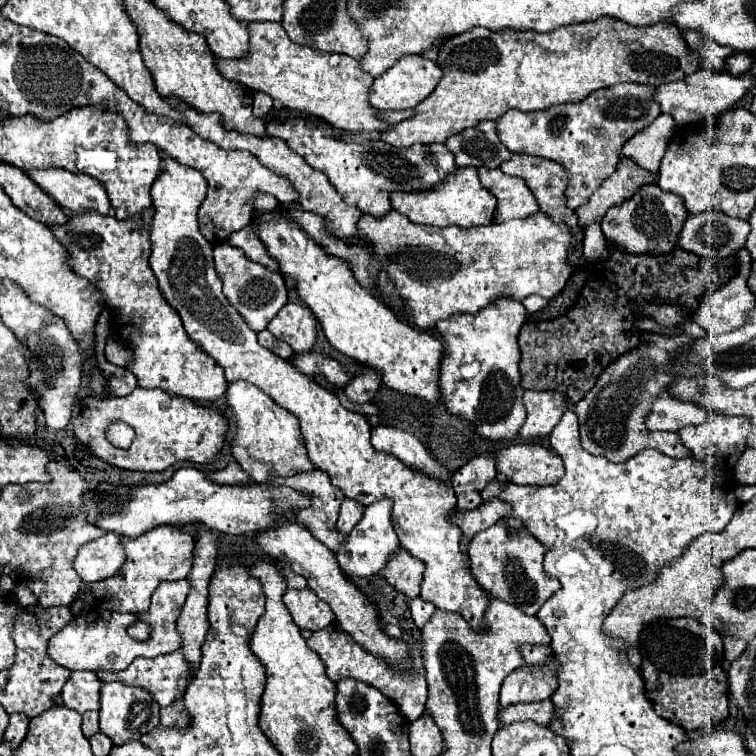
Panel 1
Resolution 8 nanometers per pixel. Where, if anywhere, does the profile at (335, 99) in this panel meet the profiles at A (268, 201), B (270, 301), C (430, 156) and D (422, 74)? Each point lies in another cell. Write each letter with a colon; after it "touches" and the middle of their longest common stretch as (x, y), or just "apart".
A: apart
B: apart
C: touches (293, 110)
D: touches (367, 95)

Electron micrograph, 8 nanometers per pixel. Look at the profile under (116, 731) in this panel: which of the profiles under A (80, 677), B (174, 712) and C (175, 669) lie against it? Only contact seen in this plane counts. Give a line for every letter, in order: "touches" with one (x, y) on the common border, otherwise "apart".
A: touches (99, 695)
B: touches (159, 716)
C: touches (136, 686)

